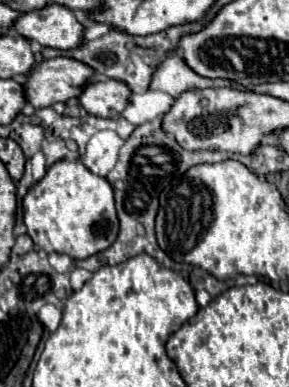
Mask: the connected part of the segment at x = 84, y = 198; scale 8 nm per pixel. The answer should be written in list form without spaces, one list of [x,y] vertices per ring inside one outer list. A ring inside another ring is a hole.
[[[80,161],[54,163],[42,181],[24,197],[24,223],[34,245],[46,253],[64,253],[72,259],[86,259],[108,249],[118,239],[118,217],[112,185],[86,169]]]

